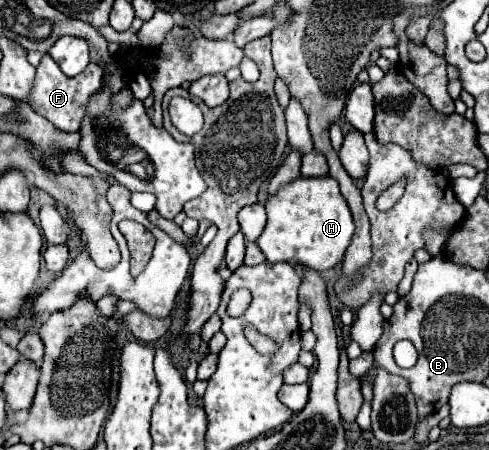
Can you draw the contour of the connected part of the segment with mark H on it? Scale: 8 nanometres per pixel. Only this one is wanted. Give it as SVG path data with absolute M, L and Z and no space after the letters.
M330 176L298 178L294 184L286 184L276 196L268 198L266 212L268 224L256 244L268 262L302 262L308 268L324 272L344 260L354 234L354 220L340 196L336 180Z

